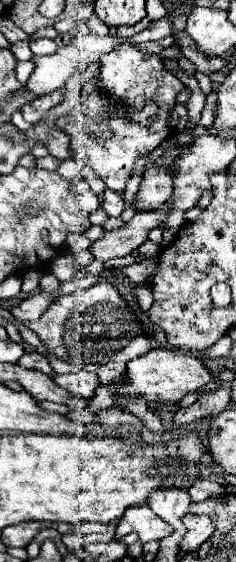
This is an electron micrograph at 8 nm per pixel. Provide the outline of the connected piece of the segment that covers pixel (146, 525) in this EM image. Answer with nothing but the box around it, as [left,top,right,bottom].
[116,505,174,543]

